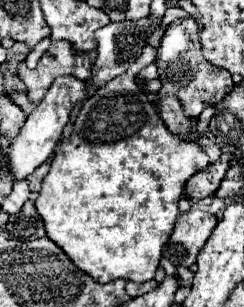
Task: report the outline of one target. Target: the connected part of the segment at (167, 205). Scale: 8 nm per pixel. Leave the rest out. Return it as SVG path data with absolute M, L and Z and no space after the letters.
M146 46L142 56L126 74L108 82L98 94L84 102L74 122L70 142L62 138L60 144L56 144L50 172L44 176L36 198L36 210L44 220L46 236L58 244L84 274L92 276L100 284L108 284L118 278L140 284L154 278L162 258L162 248L172 234L178 216L178 200L184 184L190 176L210 164L208 156L196 142L188 144L164 126L150 98L134 82L136 74L144 66L152 64L154 58L156 50Z

